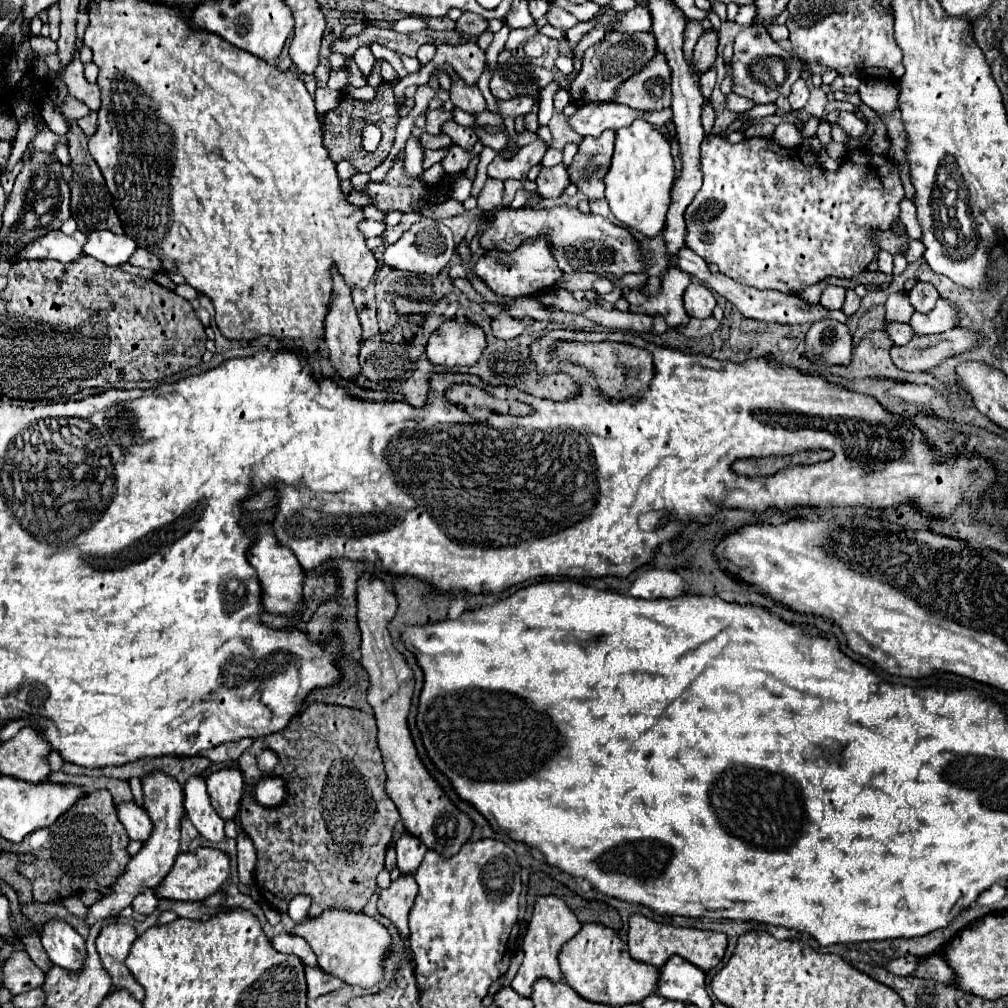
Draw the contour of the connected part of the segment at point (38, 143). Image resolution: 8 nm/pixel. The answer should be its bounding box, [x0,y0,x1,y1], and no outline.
[30,130,68,152]

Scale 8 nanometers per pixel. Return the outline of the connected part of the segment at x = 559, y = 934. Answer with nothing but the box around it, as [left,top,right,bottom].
[512,896,582,998]

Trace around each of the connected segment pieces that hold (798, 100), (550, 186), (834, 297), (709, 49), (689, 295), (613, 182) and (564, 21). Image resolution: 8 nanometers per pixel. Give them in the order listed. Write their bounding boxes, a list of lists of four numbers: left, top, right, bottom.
[[788,78,810,110],[536,164,570,198],[820,286,846,310],[694,30,718,72],[684,282,716,318],[604,120,674,240],[546,4,578,30]]

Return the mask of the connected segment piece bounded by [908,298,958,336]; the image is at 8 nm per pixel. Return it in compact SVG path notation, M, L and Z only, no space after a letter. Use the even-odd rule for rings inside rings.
M940 298L936 302L936 308L928 314L920 314L914 312L910 318L910 328L914 330L914 334L938 334L938 332L946 332L950 328L954 328L958 322L958 312L954 310L954 306Z

